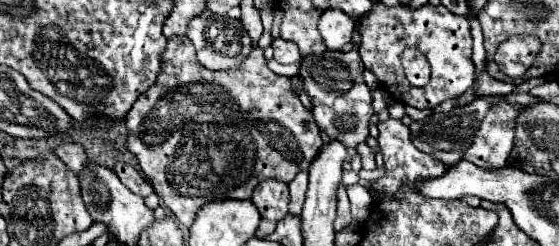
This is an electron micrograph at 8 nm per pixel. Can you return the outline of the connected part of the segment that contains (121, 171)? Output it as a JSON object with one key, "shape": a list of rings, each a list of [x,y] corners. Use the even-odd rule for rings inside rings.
{"shape":[[[115,164],[115,168],[113,168],[115,172],[117,172],[117,176],[119,176],[119,180],[131,190],[131,192],[135,192],[135,194],[139,194],[139,196],[149,196],[149,194],[153,194],[153,188],[151,188],[151,184],[133,168],[133,166],[129,166],[129,164]]]}

